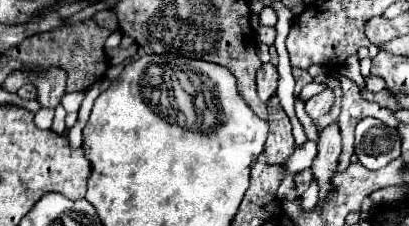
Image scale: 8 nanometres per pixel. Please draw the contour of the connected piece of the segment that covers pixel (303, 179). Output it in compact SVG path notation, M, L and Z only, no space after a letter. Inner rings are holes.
M310 168L298 172L298 176L296 176L296 190L298 190L298 194L302 194L310 186L310 182L312 182L312 170Z

